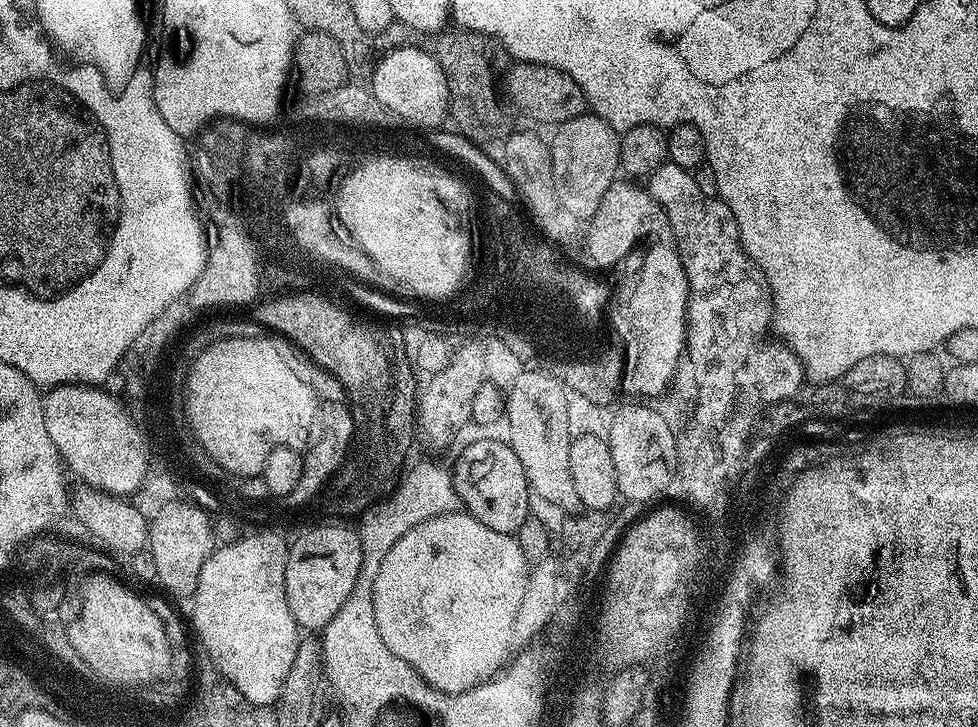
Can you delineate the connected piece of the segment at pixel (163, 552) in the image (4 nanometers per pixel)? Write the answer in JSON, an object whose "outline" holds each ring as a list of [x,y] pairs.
{"outline":[[[183,504],[164,508],[155,520],[148,522],[146,552],[150,557],[150,568],[154,576],[156,572],[157,582],[169,592],[167,595],[173,601],[188,602],[195,596],[198,574],[202,574],[206,558],[210,558],[214,551],[209,536],[213,528],[214,520],[211,517],[201,516],[196,508],[185,507]]]}

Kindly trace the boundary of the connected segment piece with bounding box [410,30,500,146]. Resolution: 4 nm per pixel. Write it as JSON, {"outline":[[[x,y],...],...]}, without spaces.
{"outline":[[[445,30],[439,34],[412,32],[411,43],[421,48],[446,74],[448,105],[455,105],[456,121],[465,131],[470,131],[469,140],[484,146],[487,140],[500,136],[500,108],[496,105],[498,80],[492,77],[492,60],[488,57],[489,41],[476,30]]]}

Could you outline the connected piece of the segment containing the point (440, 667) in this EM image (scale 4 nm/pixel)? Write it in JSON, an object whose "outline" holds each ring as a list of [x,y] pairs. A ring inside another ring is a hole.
{"outline":[[[457,510],[447,512],[441,516],[435,516],[424,522],[424,527],[416,528],[415,532],[406,536],[396,548],[392,549],[392,555],[384,561],[384,566],[380,569],[379,580],[376,581],[376,617],[379,621],[380,632],[383,633],[384,640],[400,653],[405,660],[412,661],[416,667],[428,676],[434,684],[437,684],[437,691],[459,690],[470,684],[466,680],[480,680],[480,677],[488,675],[493,668],[499,664],[501,656],[504,654],[504,645],[507,643],[509,624],[512,624],[517,617],[518,606],[521,605],[522,594],[525,593],[527,584],[527,562],[522,550],[518,546],[515,535],[490,530],[490,526],[482,526],[478,518],[471,516],[467,510]]]}

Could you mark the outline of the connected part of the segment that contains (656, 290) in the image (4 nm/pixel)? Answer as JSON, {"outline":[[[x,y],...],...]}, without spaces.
{"outline":[[[668,242],[665,243],[664,256],[648,256],[644,260],[644,269],[641,270],[640,276],[638,276],[638,282],[644,288],[644,291],[640,291],[640,297],[637,297],[637,300],[634,302],[632,308],[629,309],[630,314],[627,315],[626,320],[624,320],[620,329],[615,331],[617,337],[627,337],[629,341],[629,351],[624,360],[625,368],[625,378],[623,383],[623,391],[625,393],[633,392],[633,397],[636,398],[648,398],[644,396],[653,396],[653,398],[659,397],[662,392],[669,387],[669,384],[672,381],[672,376],[675,374],[676,367],[679,366],[680,357],[677,353],[685,349],[685,327],[686,327],[686,317],[688,315],[688,279],[686,278],[686,272],[682,270],[682,262],[680,261],[680,255],[676,249],[676,245]]]}

